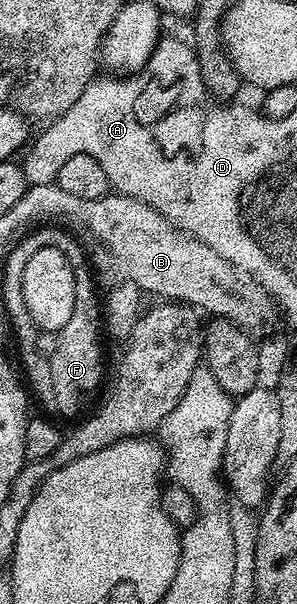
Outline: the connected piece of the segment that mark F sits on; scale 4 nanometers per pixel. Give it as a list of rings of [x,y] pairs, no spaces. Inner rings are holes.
[[[66,231],[65,241],[53,241],[53,247],[55,251],[63,251],[63,255],[67,255],[75,275],[75,311],[71,311],[71,319],[67,319],[67,324],[52,338],[53,353],[48,354],[51,383],[57,396],[56,412],[73,417],[80,409],[88,410],[94,404],[93,396],[101,385],[103,301],[95,284],[86,246],[81,246],[77,237]]]

